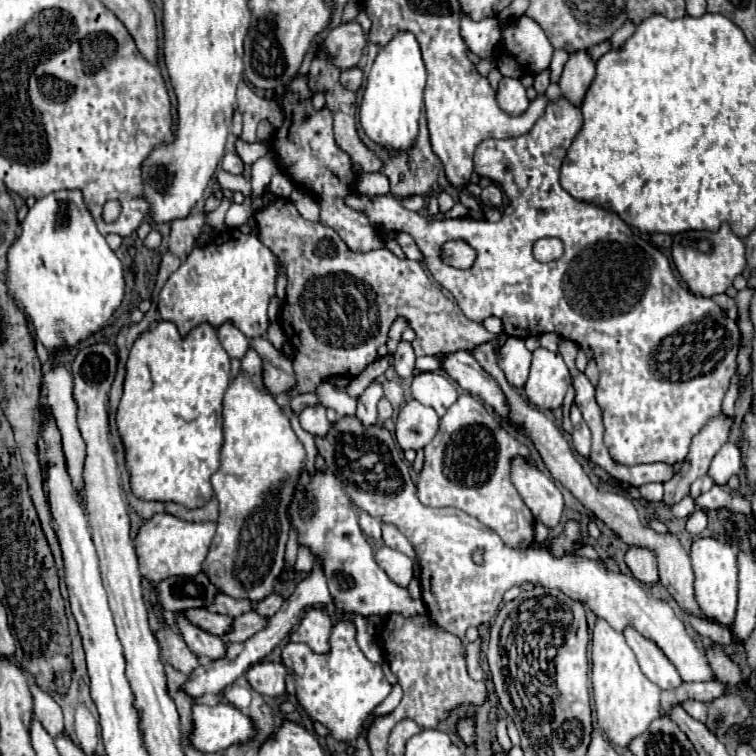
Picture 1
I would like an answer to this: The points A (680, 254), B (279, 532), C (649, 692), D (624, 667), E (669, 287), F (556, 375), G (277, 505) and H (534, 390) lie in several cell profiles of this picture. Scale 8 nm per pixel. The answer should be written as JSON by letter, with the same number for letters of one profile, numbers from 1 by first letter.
{"A":1,"B":2,"C":3,"D":3,"E":4,"F":5,"G":2,"H":5}

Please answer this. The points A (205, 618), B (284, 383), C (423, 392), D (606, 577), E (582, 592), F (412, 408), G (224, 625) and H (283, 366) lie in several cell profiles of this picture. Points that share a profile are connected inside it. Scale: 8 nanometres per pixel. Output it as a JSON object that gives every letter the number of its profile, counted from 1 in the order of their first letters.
{"A":1,"B":2,"C":3,"D":4,"E":4,"F":5,"G":1,"H":2}

